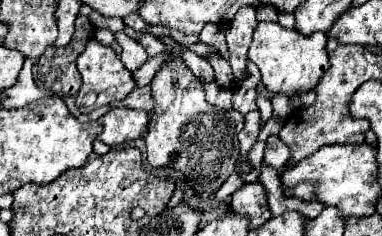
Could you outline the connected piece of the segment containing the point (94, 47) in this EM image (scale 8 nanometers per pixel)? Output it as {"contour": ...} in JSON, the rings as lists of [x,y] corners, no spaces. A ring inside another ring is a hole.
{"contour":[[[95,38],[87,42],[87,48],[79,54],[77,58],[77,70],[83,78],[83,86],[77,94],[77,108],[81,112],[91,112],[99,106],[105,106],[113,100],[123,100],[133,88],[133,74],[123,66],[123,62],[119,60],[119,56],[113,52],[113,48],[99,44]]]}

